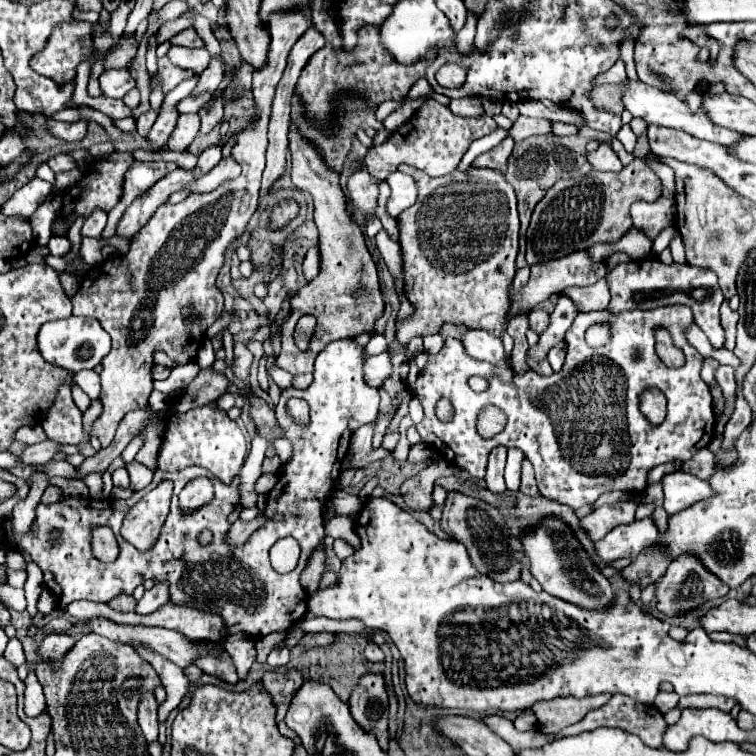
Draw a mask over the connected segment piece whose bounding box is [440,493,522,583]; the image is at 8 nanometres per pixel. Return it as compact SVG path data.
M448 493L448 499L446 499L444 509L442 509L440 527L448 537L452 537L452 539L460 541L462 545L466 545L472 565L482 575L486 575L486 577L490 577L490 579L494 579L498 583L520 579L522 565L512 555L510 531L508 531L508 527L504 523L502 513L496 507L492 507L492 505L480 501L480 499L462 495L462 493Z

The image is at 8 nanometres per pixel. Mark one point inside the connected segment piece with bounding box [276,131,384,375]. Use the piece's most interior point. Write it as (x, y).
(346, 298)

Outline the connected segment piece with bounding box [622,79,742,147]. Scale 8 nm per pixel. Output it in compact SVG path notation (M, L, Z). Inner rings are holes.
M626 79L622 83L622 87L624 87L624 97L622 99L624 99L626 109L634 117L644 119L648 125L654 123L654 125L662 125L662 127L670 127L670 129L680 129L684 133L690 133L690 135L698 137L698 139L706 139L706 141L712 141L712 143L718 143L718 145L724 145L724 147L730 147L730 145L734 145L742 139L740 133L734 133L730 129L722 129L720 125L714 125L710 121L710 117L706 117L706 109L700 107L698 111L690 111L690 107L684 101L680 101L674 95L668 95L668 93L660 91L658 87L650 87L642 81L630 81L630 79Z

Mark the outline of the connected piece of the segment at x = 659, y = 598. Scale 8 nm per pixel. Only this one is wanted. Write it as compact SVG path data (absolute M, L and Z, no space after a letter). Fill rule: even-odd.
M682 555L668 565L666 573L656 585L656 609L666 617L680 617L692 609L702 607L706 601L724 597L726 593L726 585L718 581L718 577L714 577L710 571L706 573L704 565L694 555Z

